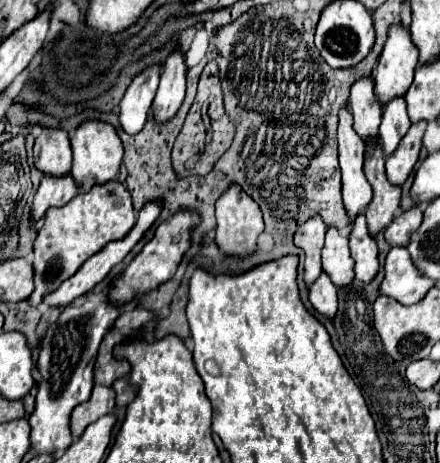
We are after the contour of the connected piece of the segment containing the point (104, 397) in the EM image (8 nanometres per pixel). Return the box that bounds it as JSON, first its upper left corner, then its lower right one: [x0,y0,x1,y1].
[70,385,114,439]

